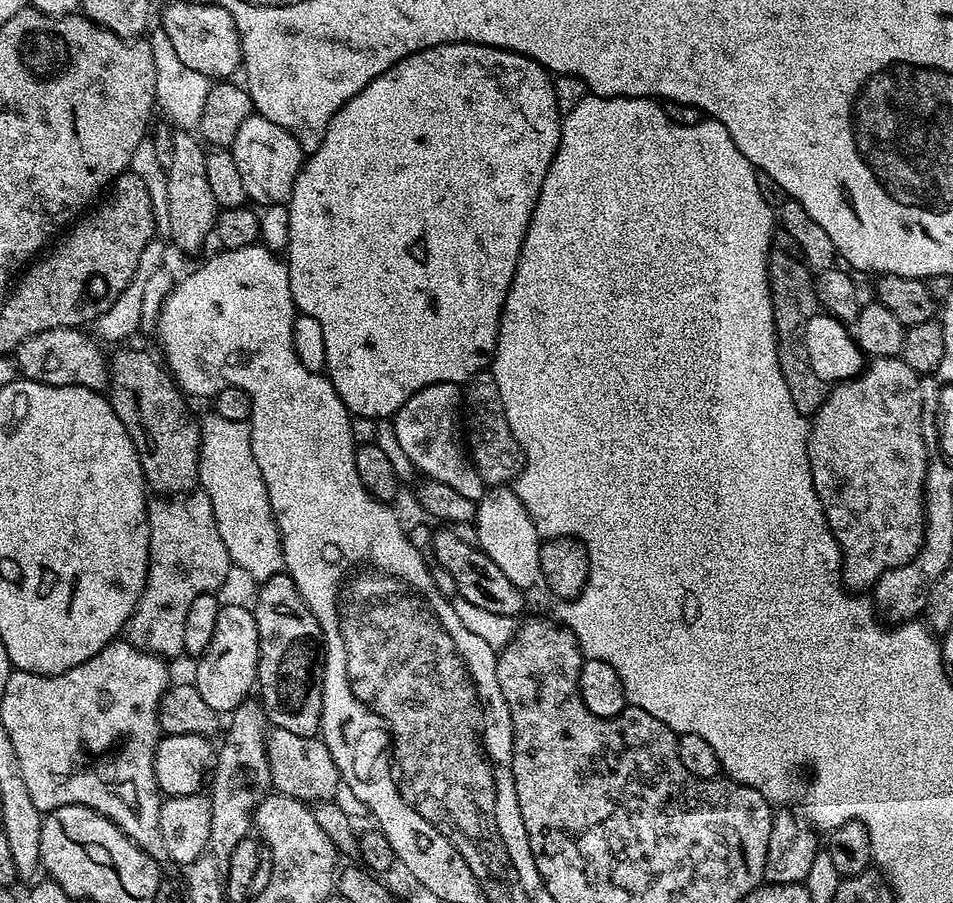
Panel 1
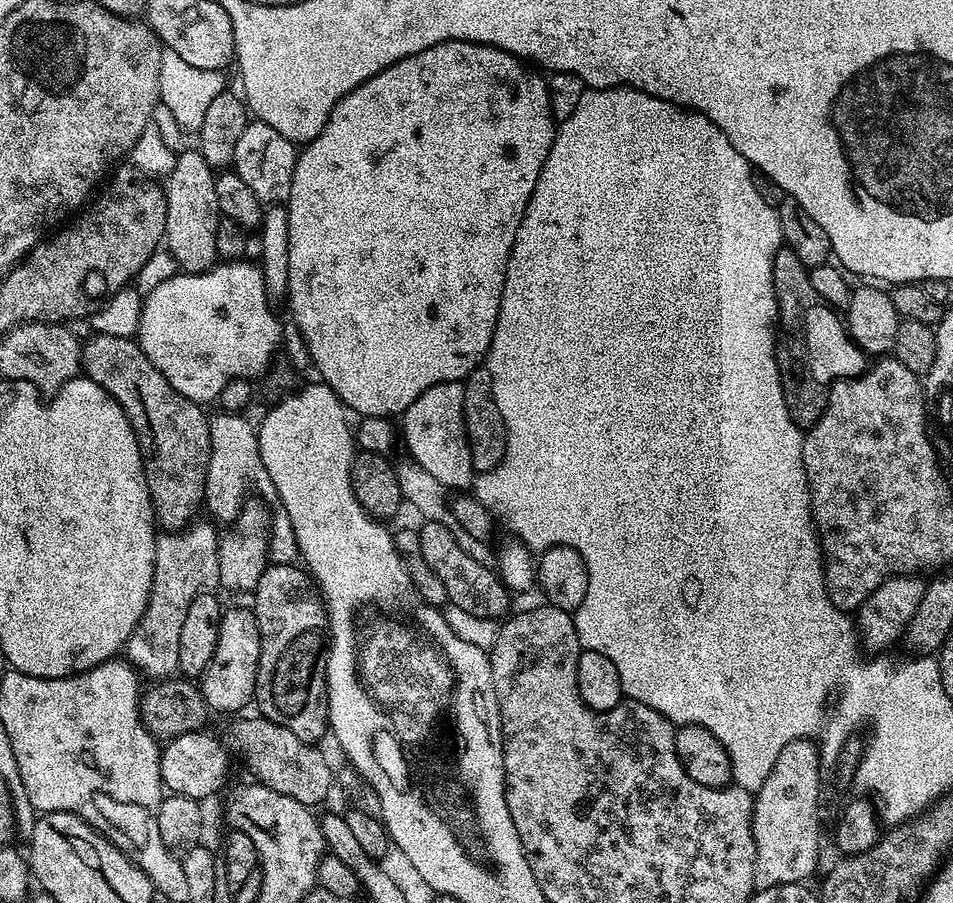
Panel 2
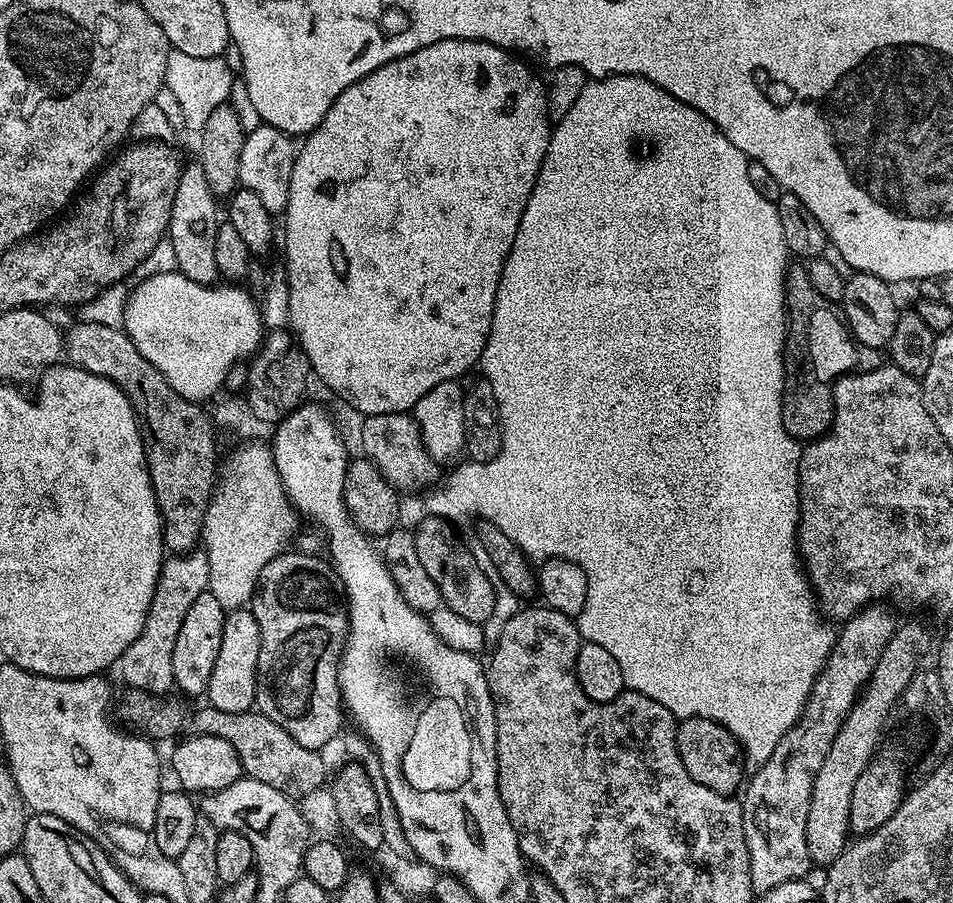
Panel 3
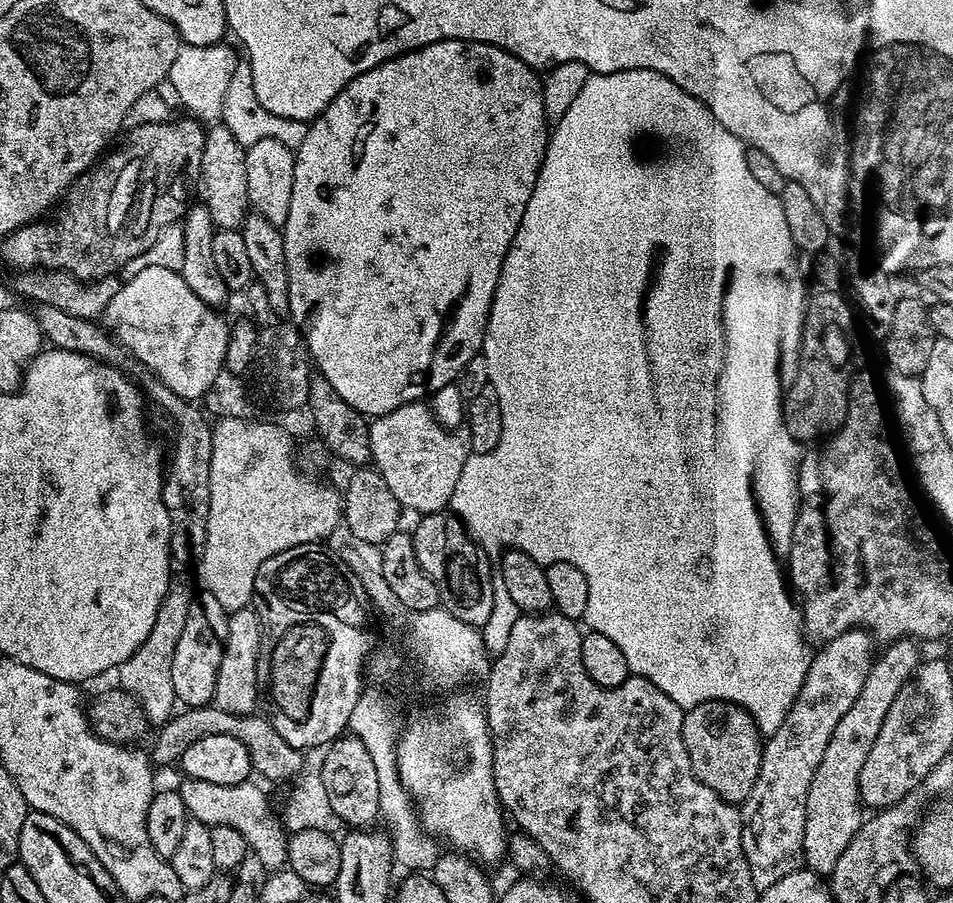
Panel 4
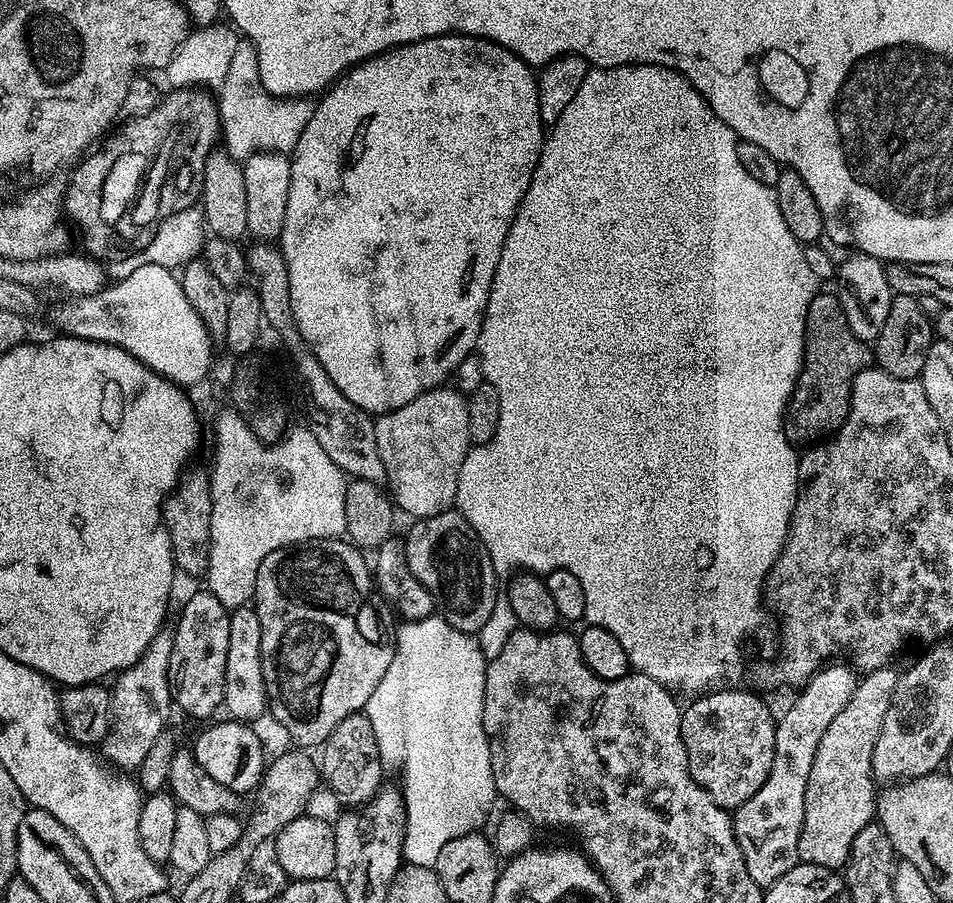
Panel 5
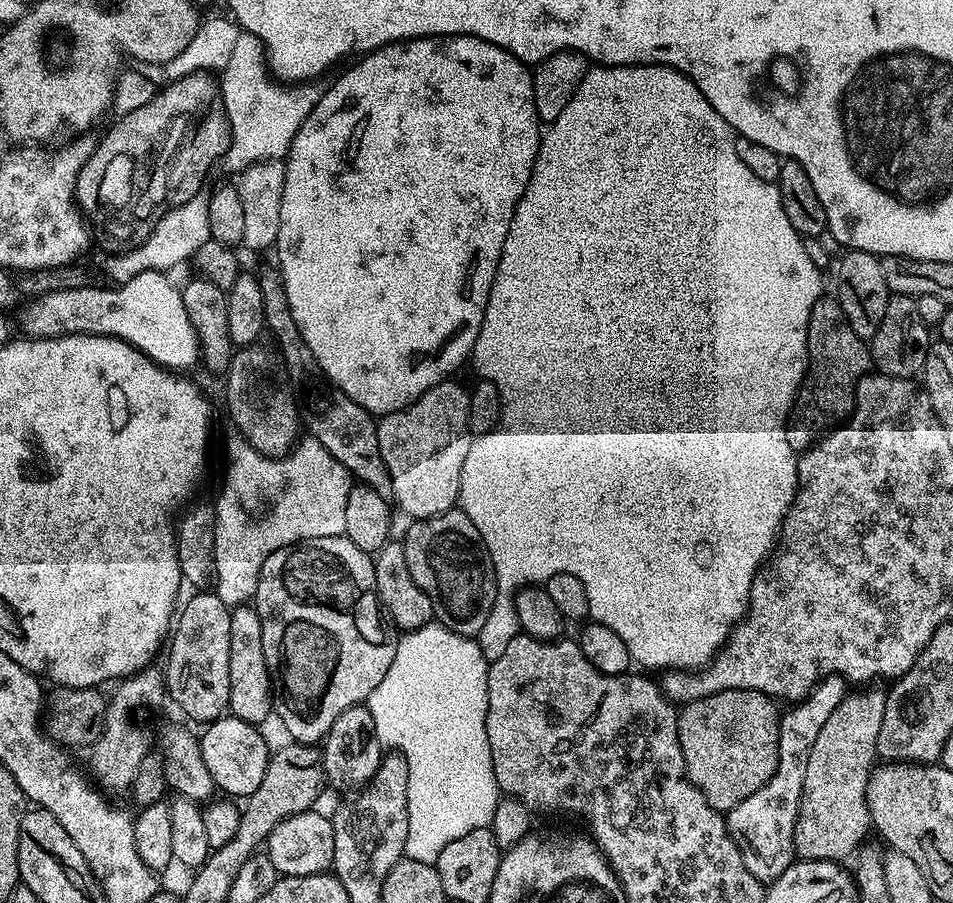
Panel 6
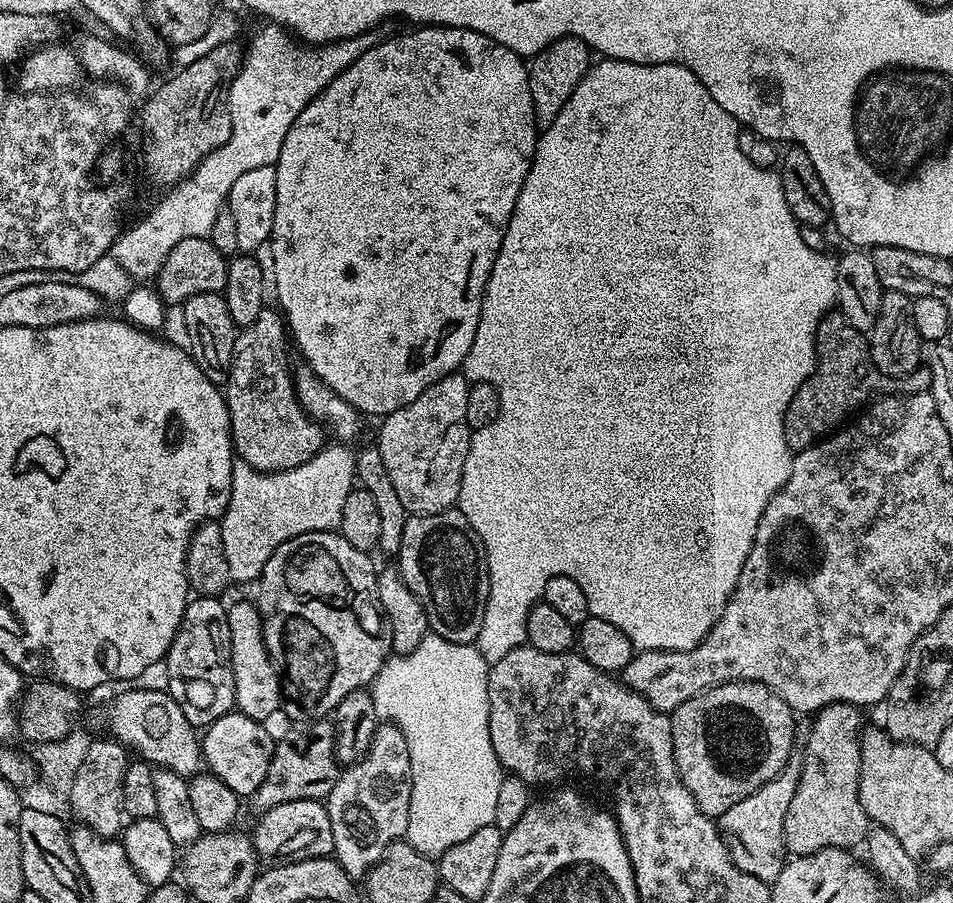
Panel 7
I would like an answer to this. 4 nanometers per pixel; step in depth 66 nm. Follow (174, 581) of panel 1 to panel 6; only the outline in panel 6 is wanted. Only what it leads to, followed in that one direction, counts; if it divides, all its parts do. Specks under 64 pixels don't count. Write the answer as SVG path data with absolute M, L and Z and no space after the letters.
M149 666L144 671L137 672L135 676L119 681L115 688L116 693L110 696L104 709L104 729L90 746L87 755L89 754L88 768L96 779L95 787L101 793L109 792L112 796L120 796L131 789L142 758L150 752L147 738L131 724L132 712L146 707L147 704L160 704L166 700L166 676L161 669L159 672L156 666Z

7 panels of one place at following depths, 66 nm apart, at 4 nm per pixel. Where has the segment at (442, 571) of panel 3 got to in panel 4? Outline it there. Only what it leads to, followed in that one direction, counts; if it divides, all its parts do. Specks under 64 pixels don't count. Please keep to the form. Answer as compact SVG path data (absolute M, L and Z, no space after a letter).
M429 512L421 515L416 529L411 529L414 554L422 570L437 587L440 595L439 607L444 608L454 618L472 624L475 628L484 627L486 618L490 618L490 610L494 610L494 602L498 599L498 588L494 583L494 568L488 565L483 556L481 545L477 544L468 534L455 514Z

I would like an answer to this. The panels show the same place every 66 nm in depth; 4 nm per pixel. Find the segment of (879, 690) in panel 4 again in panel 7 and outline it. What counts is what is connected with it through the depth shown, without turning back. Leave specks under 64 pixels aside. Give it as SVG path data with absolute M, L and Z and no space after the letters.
M827 704L815 713L800 761L800 779L784 819L784 847L793 857L827 848L852 850L870 831L870 819L859 801L861 709L854 704Z

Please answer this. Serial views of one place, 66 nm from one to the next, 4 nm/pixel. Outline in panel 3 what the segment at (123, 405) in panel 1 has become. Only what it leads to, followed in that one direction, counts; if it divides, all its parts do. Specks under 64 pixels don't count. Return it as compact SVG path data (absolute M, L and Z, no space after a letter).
M76 322L69 332L63 333L63 355L73 368L85 368L90 374L105 376L116 383L126 394L126 398L136 411L136 421L140 427L140 437L144 447L144 456L148 460L148 473L152 479L152 489L158 502L160 520L164 524L164 547L169 553L183 554L191 552L201 543L204 519L206 518L209 501L214 491L214 473L218 468L216 462L216 432L213 417L203 412L201 405L194 400L182 398L162 374L134 346L134 342L123 327L102 326L98 322Z

